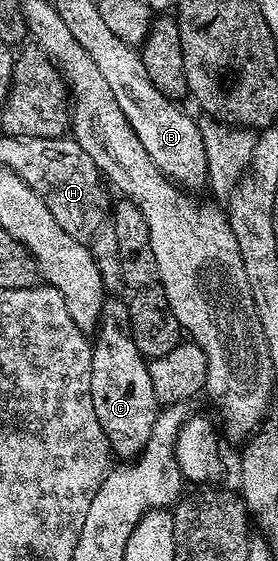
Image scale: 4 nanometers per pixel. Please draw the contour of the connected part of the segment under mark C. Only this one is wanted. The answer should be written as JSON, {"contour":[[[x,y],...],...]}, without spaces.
{"contour":[[[108,297],[103,303],[103,311],[99,317],[97,333],[94,335],[91,347],[91,399],[93,412],[97,416],[97,427],[103,430],[106,445],[111,447],[112,455],[119,460],[132,460],[139,457],[146,448],[154,421],[161,411],[161,404],[153,392],[153,380],[149,380],[148,359],[143,357],[137,344],[131,339],[129,329],[129,312],[127,302]]]}

